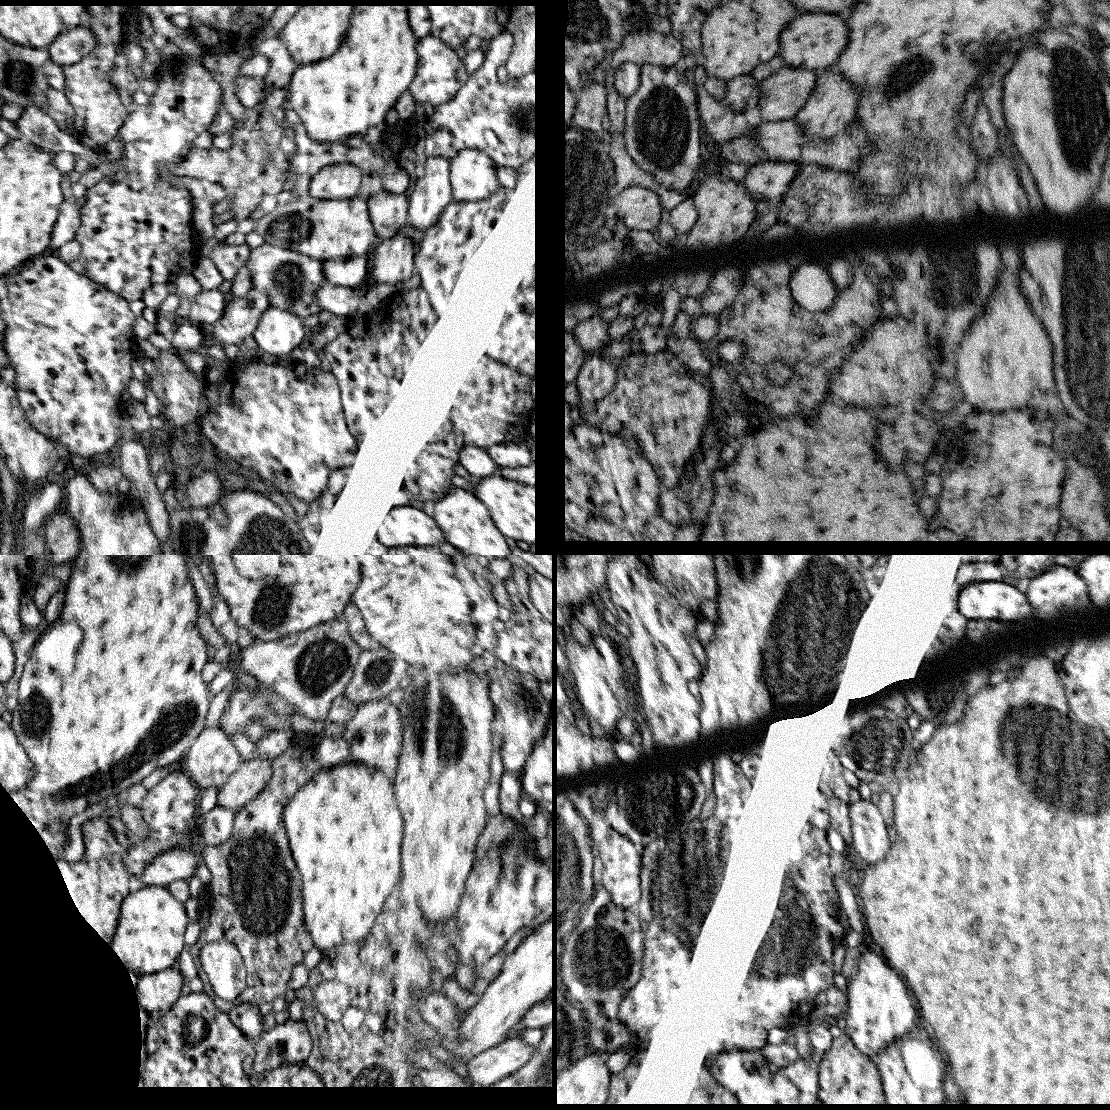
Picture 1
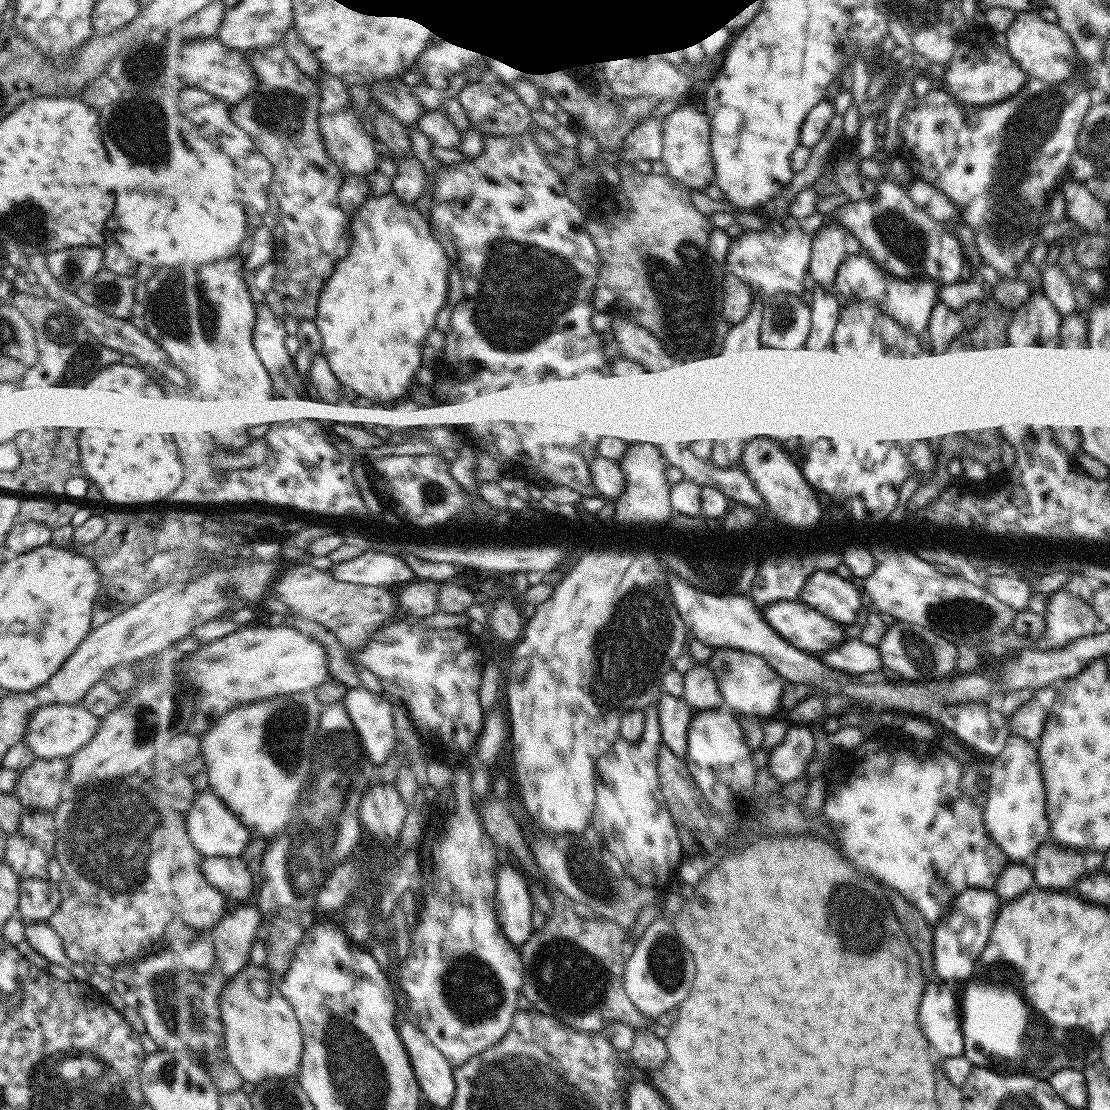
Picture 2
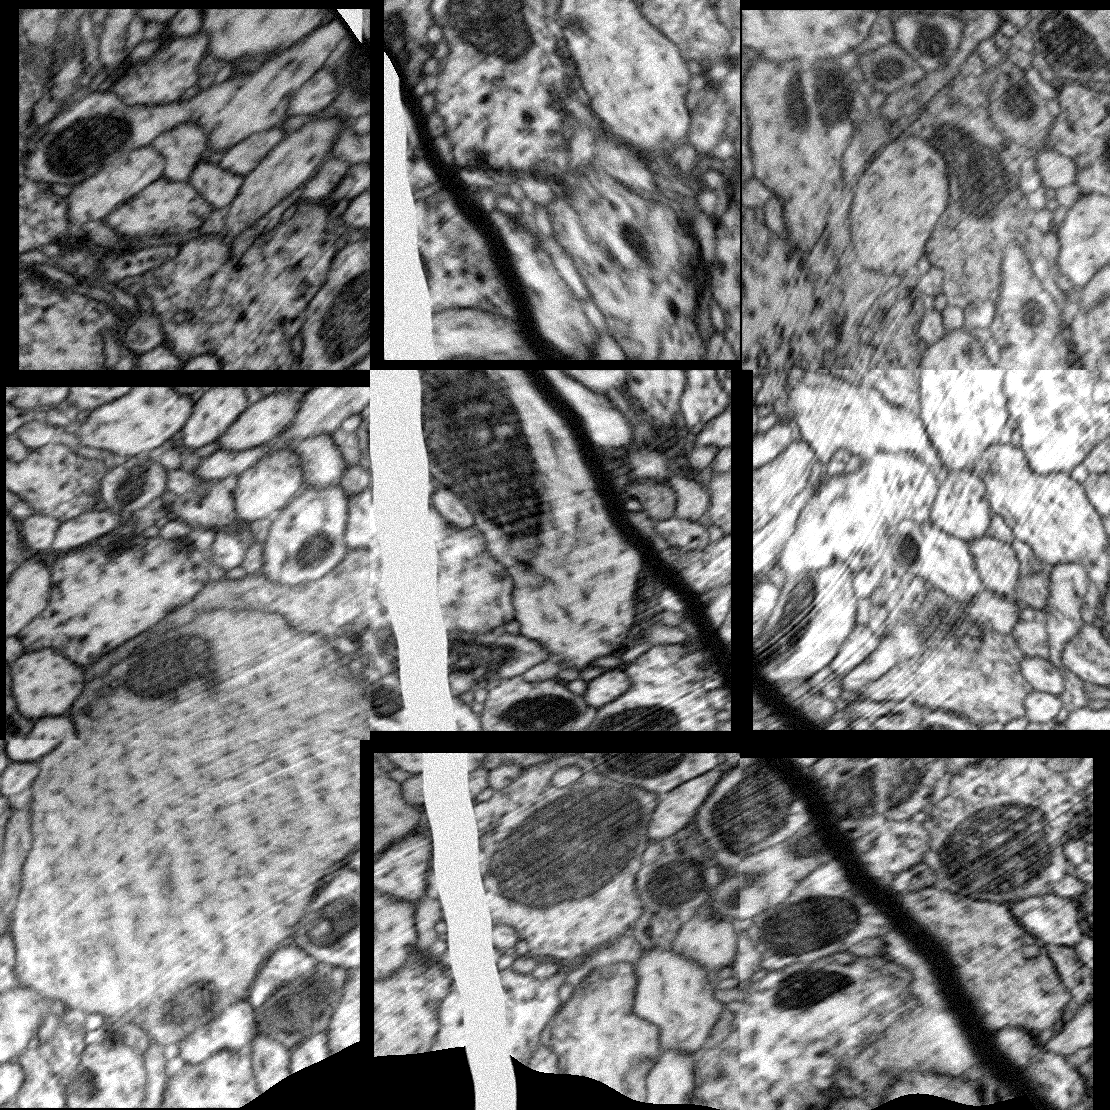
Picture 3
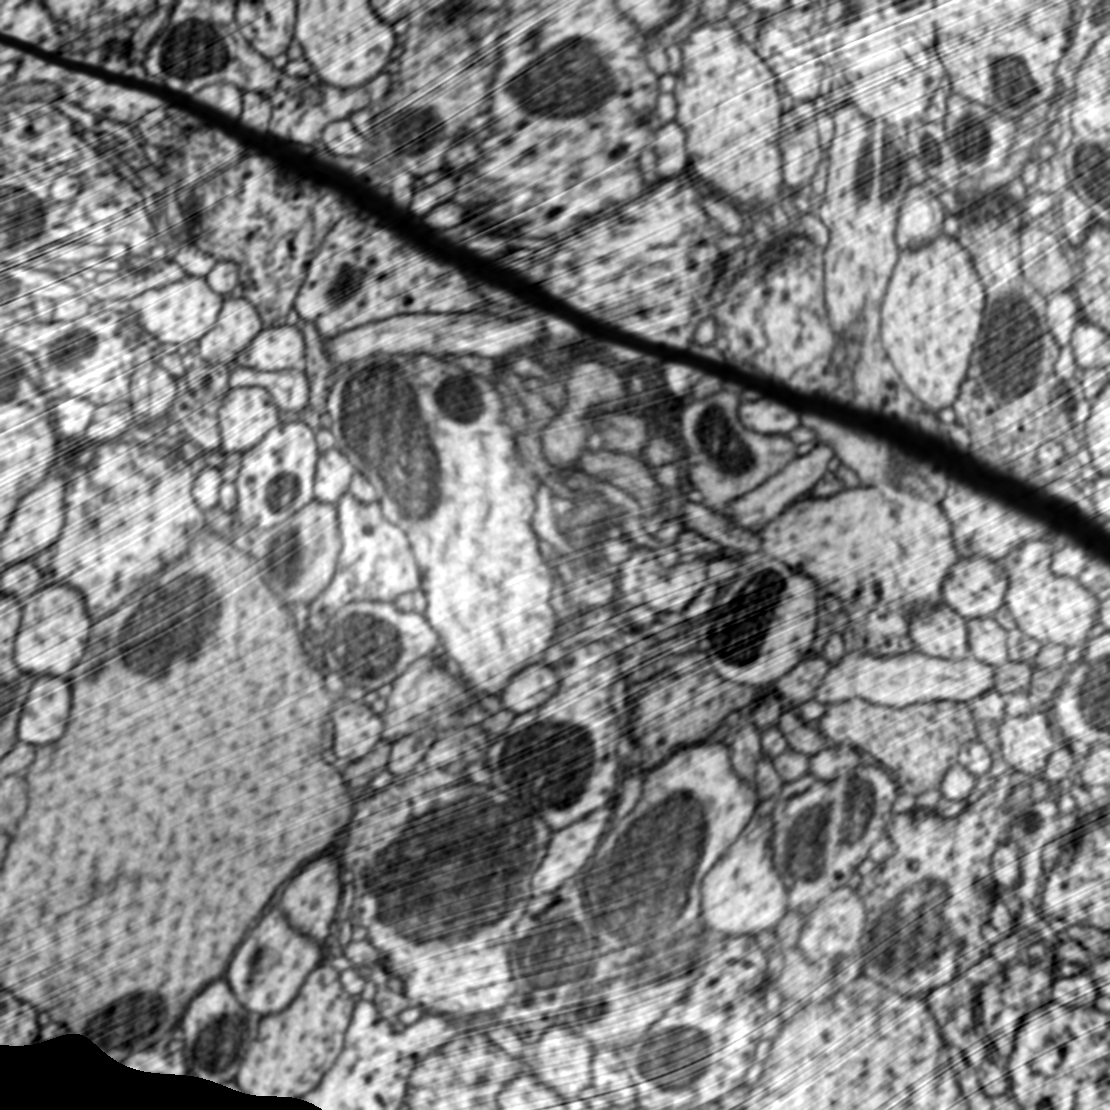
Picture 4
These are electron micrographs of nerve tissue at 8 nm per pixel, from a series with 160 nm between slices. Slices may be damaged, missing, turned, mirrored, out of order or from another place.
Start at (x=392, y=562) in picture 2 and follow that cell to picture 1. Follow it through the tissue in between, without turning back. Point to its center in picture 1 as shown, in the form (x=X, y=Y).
(x=496, y=1064)

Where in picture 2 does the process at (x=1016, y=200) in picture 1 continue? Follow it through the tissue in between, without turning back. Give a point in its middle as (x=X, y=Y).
(x=216, y=830)

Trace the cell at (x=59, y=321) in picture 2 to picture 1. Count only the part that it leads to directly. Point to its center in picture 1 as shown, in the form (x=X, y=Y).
(x=254, y=896)

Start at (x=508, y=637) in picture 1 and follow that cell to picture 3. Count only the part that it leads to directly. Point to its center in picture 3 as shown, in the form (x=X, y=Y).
(x=676, y=11)

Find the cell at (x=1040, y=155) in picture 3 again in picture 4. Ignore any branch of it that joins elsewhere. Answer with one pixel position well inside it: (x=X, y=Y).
(x=1091, y=348)

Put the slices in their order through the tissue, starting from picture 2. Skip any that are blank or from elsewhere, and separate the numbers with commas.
2, 3, 4, 1

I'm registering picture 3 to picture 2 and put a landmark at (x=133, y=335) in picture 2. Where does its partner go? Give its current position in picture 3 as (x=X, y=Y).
(x=882, y=107)

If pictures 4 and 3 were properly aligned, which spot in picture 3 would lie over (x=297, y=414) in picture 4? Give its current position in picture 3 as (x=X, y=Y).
(x=321, y=466)

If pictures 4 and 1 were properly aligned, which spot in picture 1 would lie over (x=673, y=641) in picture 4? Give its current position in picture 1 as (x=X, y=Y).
(x=593, y=736)

